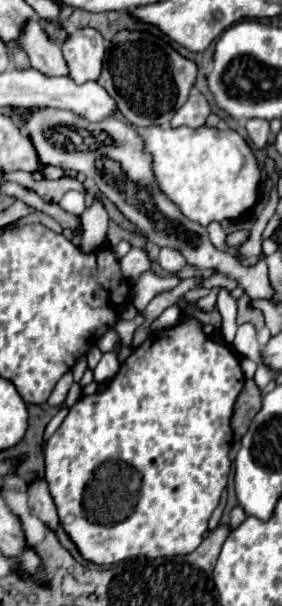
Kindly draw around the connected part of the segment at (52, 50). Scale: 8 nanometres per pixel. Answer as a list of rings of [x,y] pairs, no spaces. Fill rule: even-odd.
[[[31,20],[21,36],[23,50],[29,54],[31,66],[45,76],[69,76],[69,66],[61,54],[59,42],[51,42],[43,32],[43,26]]]

